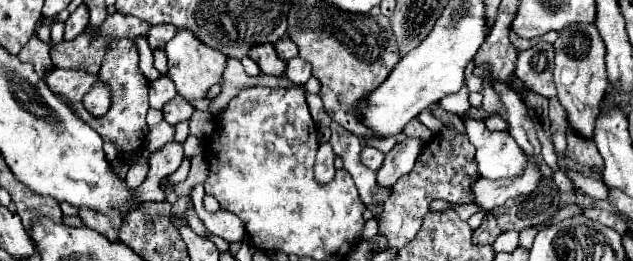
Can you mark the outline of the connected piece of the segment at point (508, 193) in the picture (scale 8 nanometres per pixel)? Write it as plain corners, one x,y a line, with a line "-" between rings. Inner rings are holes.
528,157
528,167
526,173
518,179
502,179
502,181
486,181
486,179
478,179
472,185
472,197
474,203
482,209
482,211
490,211
498,205
504,205
504,201
518,197
518,195
526,195
532,193
536,189
540,181
540,173
536,169
536,163

